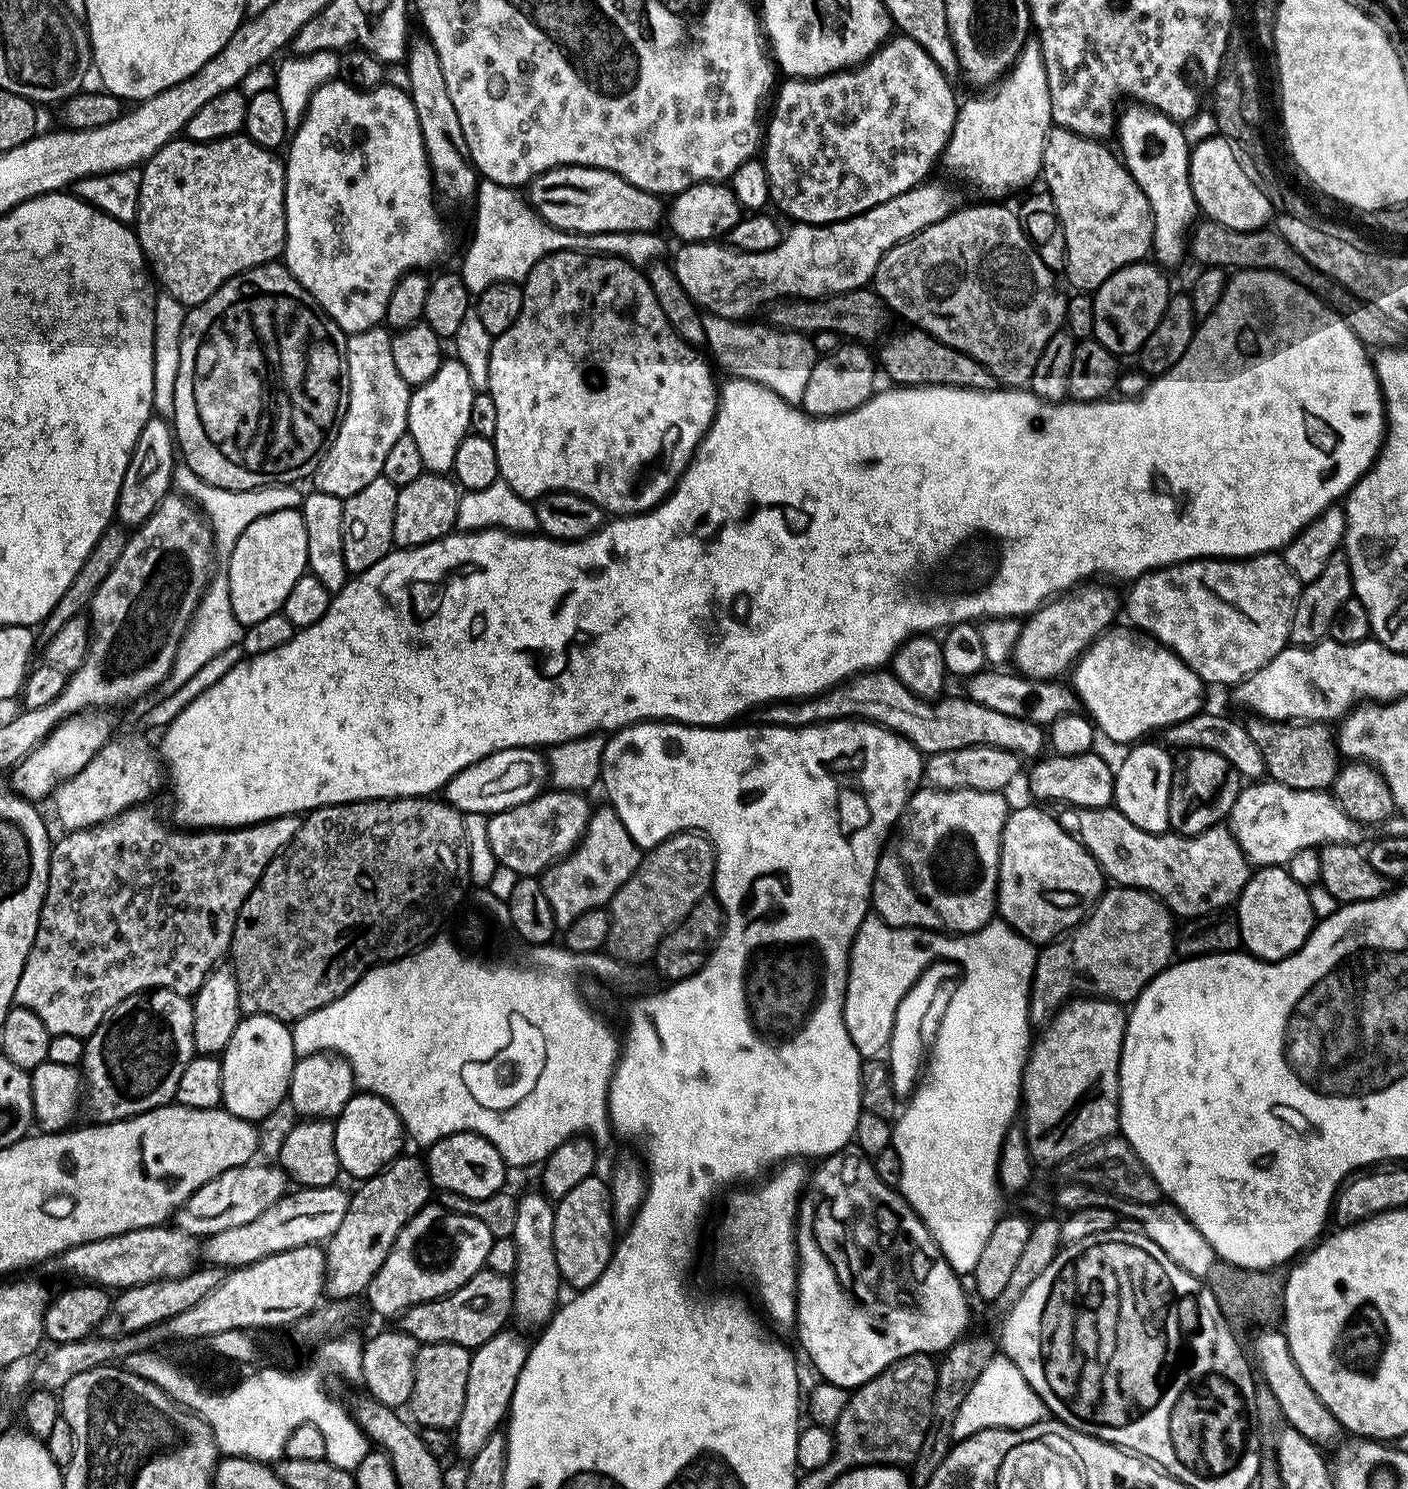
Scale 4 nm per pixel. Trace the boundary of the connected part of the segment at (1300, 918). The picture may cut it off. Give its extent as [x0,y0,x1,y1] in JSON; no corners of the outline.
[1234,866,1314,960]

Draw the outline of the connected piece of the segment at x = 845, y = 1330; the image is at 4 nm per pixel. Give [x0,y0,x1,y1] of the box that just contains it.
[794,1146,972,1390]

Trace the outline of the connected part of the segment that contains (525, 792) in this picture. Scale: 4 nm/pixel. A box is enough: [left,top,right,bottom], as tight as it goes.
[443,748,549,818]

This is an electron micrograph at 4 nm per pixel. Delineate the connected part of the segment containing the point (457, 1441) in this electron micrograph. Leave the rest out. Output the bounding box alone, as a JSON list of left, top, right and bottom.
[454,1331,530,1458]

